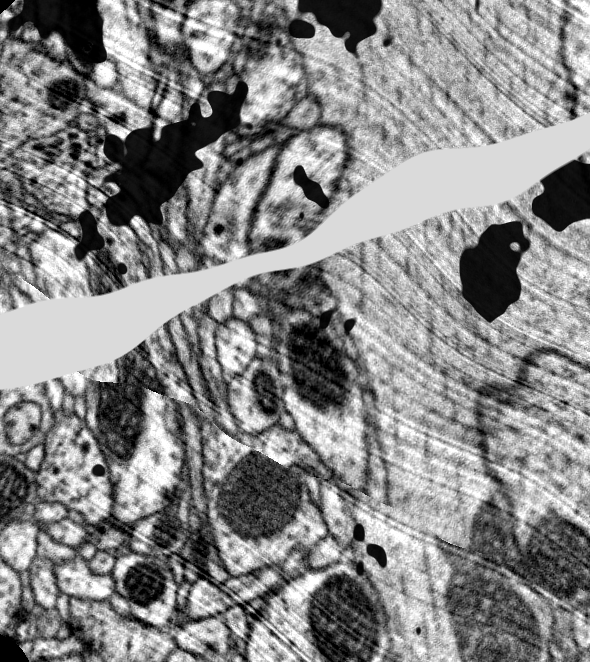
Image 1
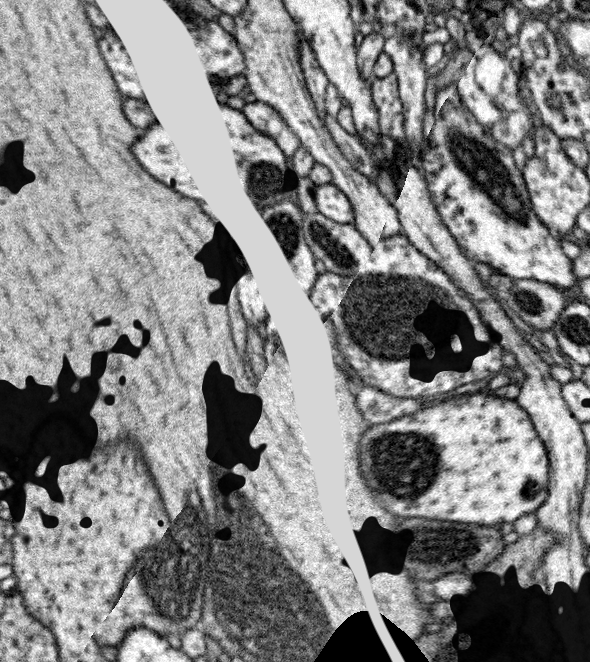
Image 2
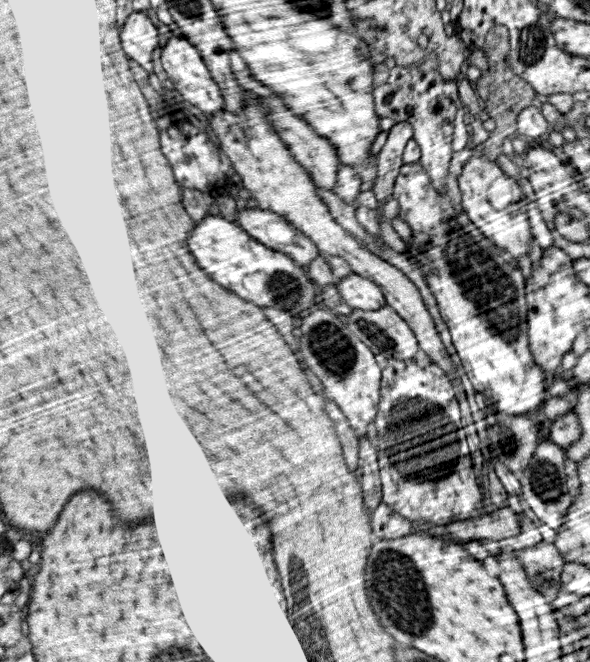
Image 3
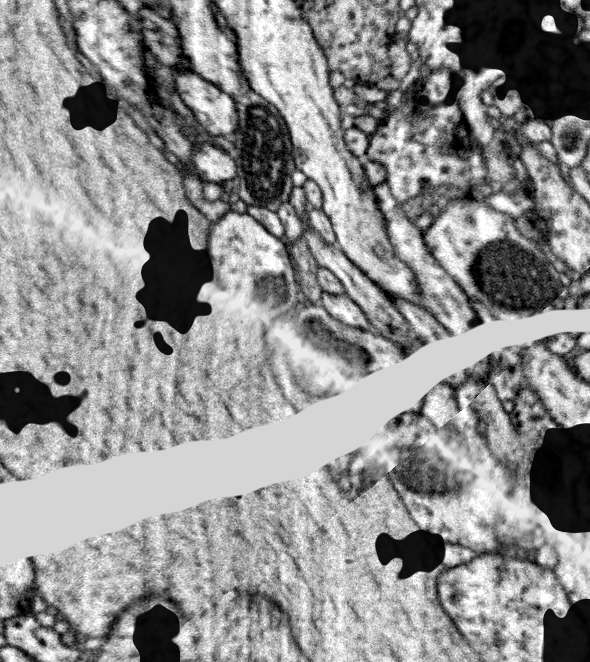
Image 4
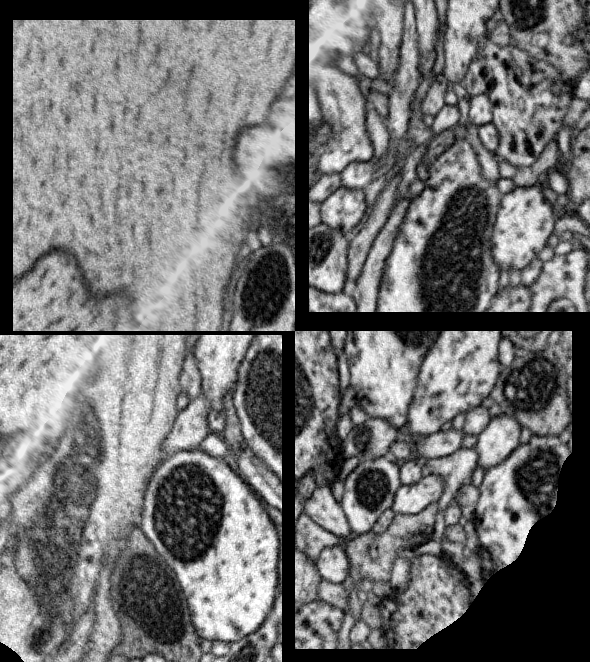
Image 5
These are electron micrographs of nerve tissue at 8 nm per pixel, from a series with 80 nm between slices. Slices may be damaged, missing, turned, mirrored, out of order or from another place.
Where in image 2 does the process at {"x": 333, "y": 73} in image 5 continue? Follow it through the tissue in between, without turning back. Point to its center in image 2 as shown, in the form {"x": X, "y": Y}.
{"x": 265, "y": 120}

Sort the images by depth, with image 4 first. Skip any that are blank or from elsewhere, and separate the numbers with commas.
4, 2, 3, 1, 5

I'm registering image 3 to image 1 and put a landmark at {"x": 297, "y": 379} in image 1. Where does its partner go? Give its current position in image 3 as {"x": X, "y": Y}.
{"x": 351, "y": 349}

